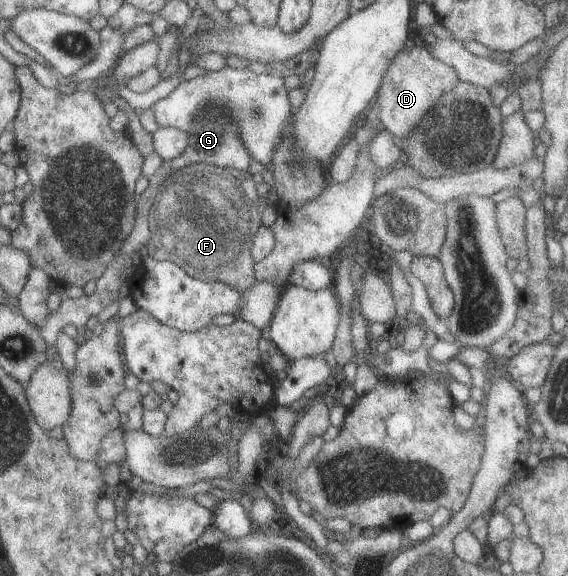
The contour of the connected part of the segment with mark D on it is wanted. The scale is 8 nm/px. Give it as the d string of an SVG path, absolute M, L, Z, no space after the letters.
M409 43L388 64L372 100L378 108L378 120L381 121L382 129L395 140L408 138L412 128L432 108L434 102L442 94L450 92L458 81L456 72L450 66L429 56L424 46Z

